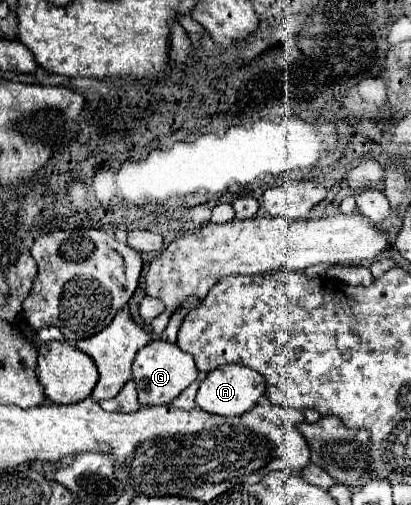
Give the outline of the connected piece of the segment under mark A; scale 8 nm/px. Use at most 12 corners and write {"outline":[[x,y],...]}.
{"outline":[[222,366],[200,382],[196,404],[240,416],[266,382],[246,366]]}

